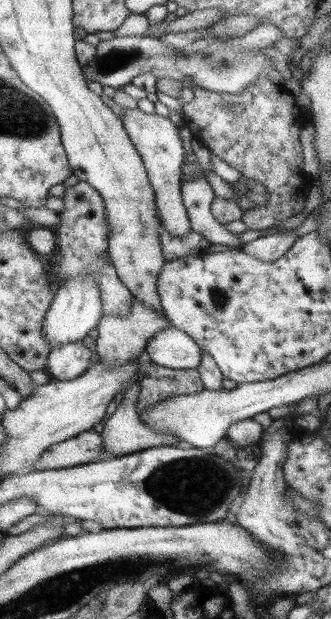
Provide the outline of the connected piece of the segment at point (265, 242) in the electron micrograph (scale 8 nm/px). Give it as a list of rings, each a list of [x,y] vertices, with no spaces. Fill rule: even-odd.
[[[285,231],[257,238],[244,244],[241,249],[263,262],[270,263],[281,258],[295,244],[297,238],[299,236],[292,231]]]

